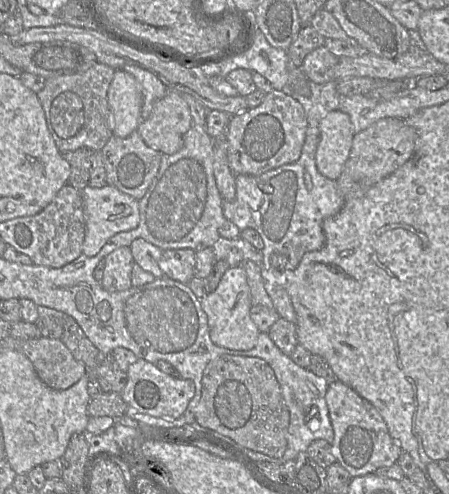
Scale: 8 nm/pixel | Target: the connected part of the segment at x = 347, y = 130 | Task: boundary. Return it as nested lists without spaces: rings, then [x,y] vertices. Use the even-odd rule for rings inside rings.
[[[331,111],[319,123],[320,141],[315,155],[317,170],[330,180],[341,175],[354,137],[348,114]]]

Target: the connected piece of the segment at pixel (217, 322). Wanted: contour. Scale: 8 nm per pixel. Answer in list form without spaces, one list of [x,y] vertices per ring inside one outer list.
[[[241,265],[230,266],[221,277],[217,288],[200,299],[200,304],[207,315],[210,338],[215,345],[239,351],[255,347],[260,331],[250,318],[250,289],[246,272]]]

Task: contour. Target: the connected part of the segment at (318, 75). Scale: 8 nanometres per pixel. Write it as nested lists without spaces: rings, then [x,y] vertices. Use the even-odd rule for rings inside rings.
[[[322,46],[307,54],[299,68],[310,81],[325,84],[335,80],[335,66],[338,61],[337,56]]]

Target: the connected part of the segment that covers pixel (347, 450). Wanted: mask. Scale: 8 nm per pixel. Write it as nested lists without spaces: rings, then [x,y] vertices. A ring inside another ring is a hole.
[[[340,380],[328,385],[325,399],[334,431],[332,454],[352,477],[372,474],[380,467],[397,462],[402,449],[391,437],[386,422],[372,403]]]

